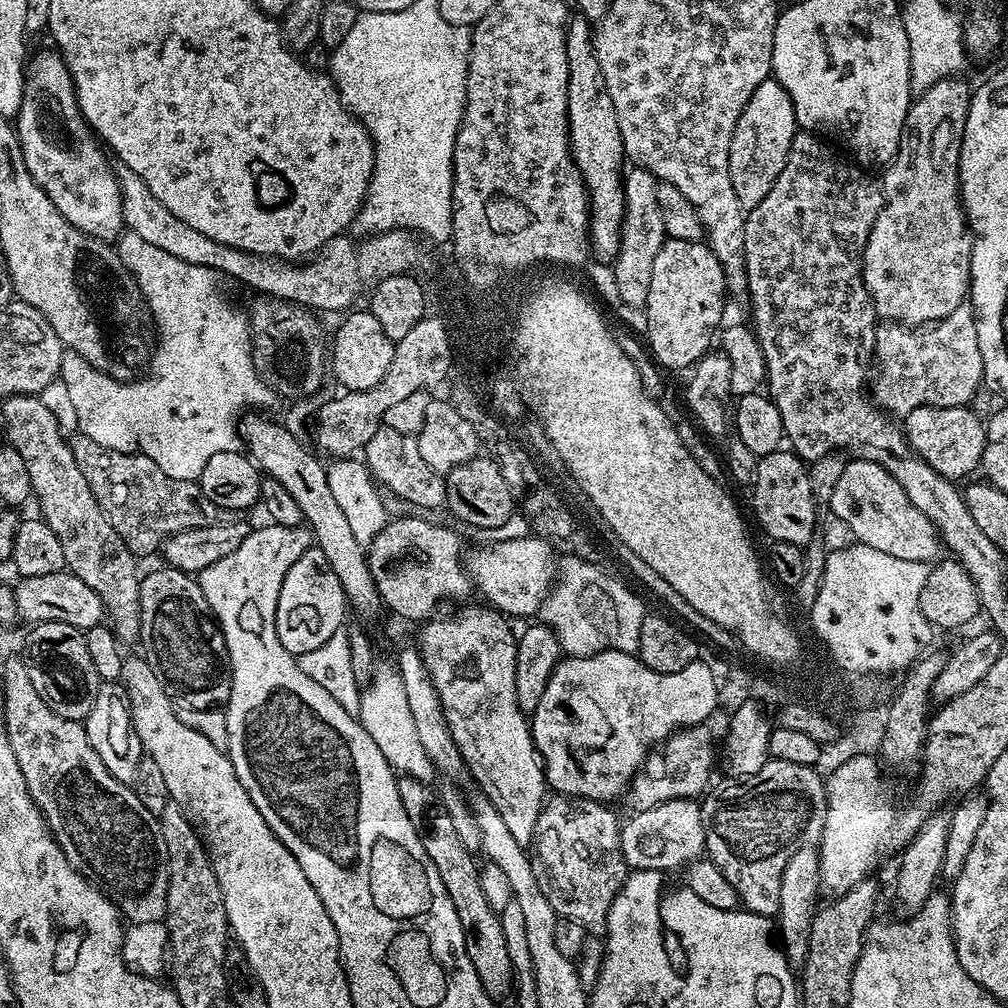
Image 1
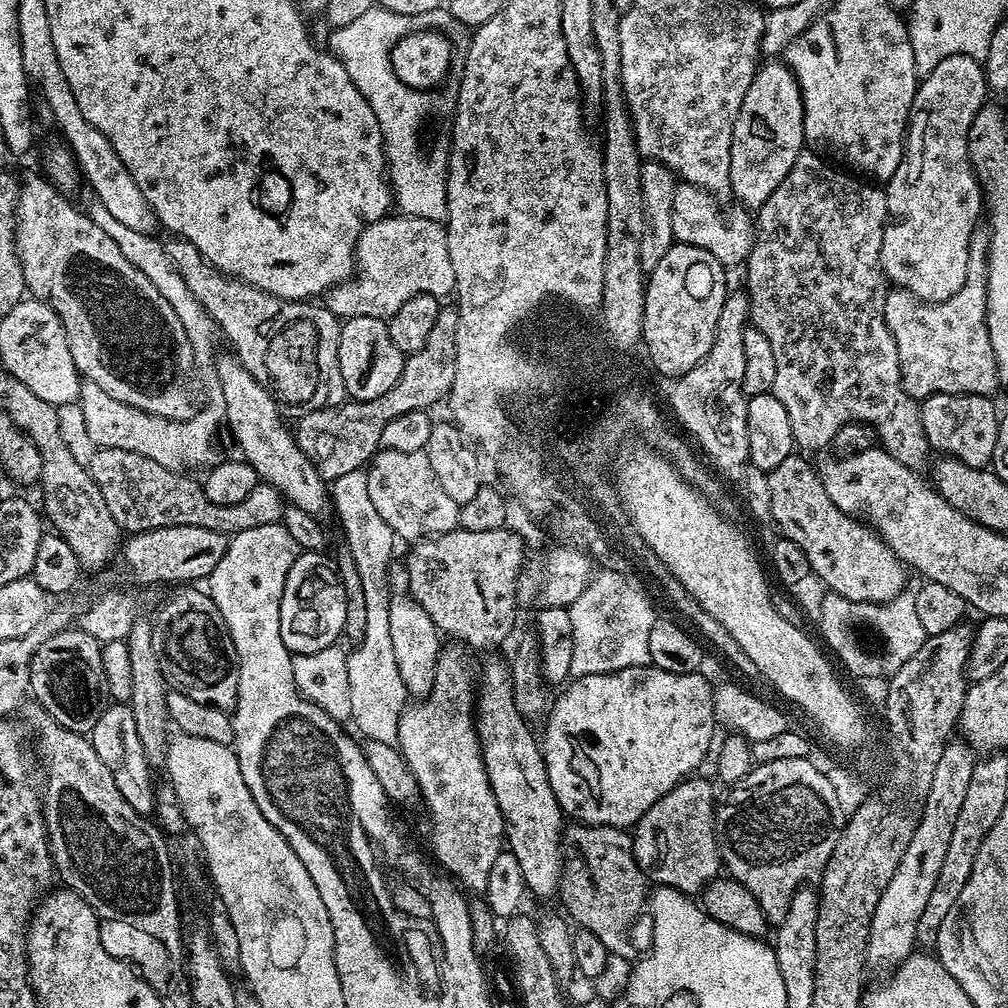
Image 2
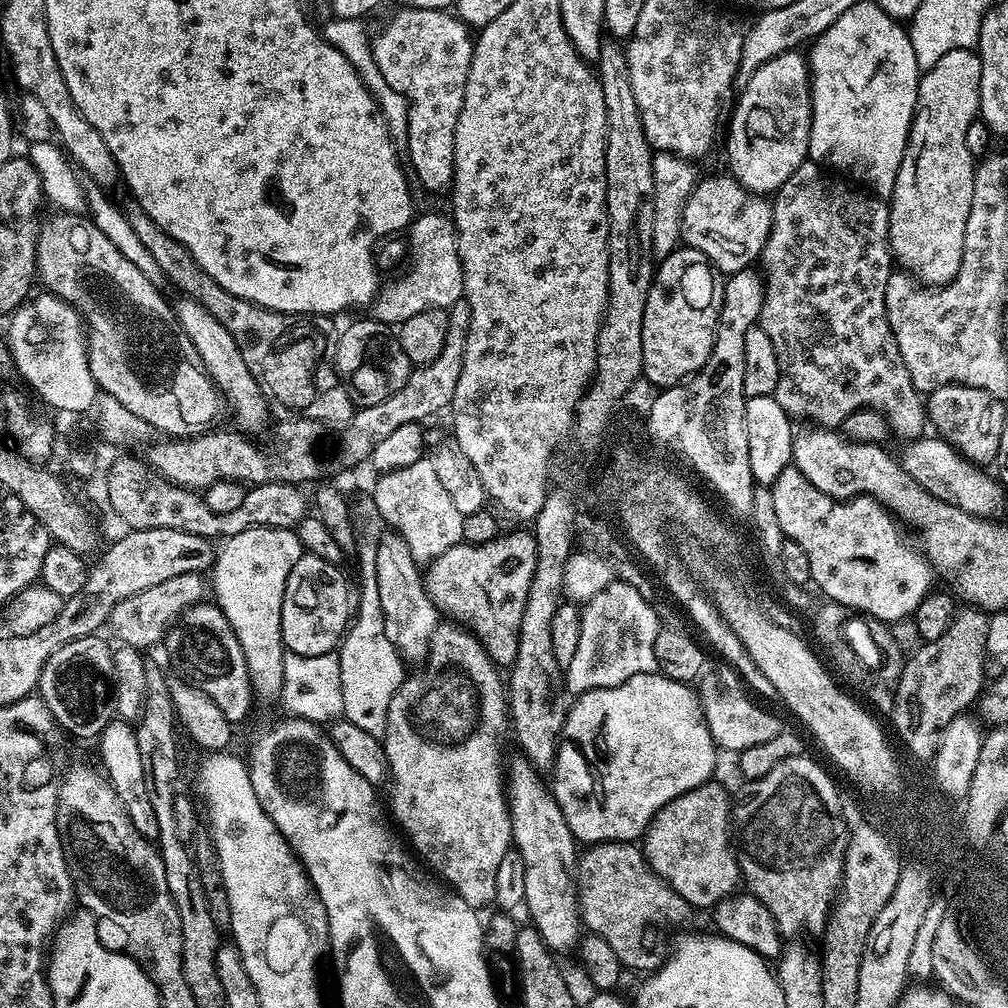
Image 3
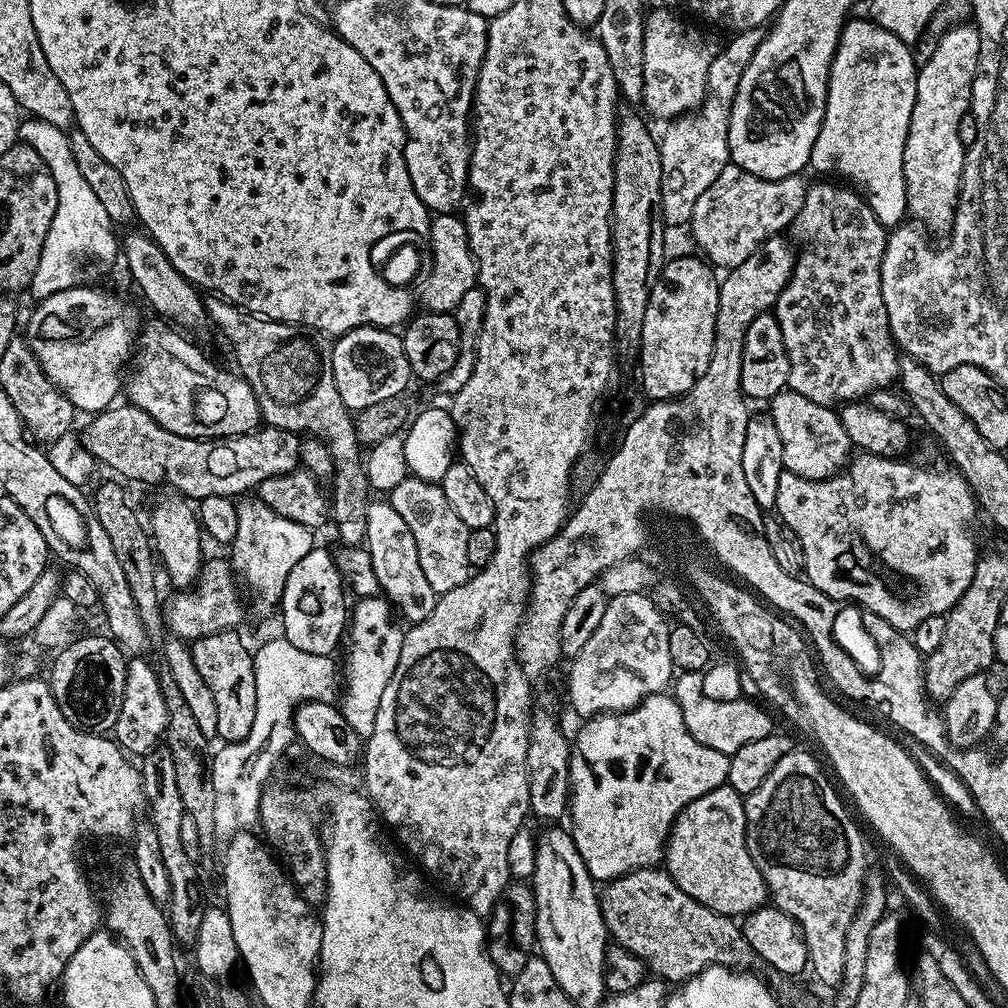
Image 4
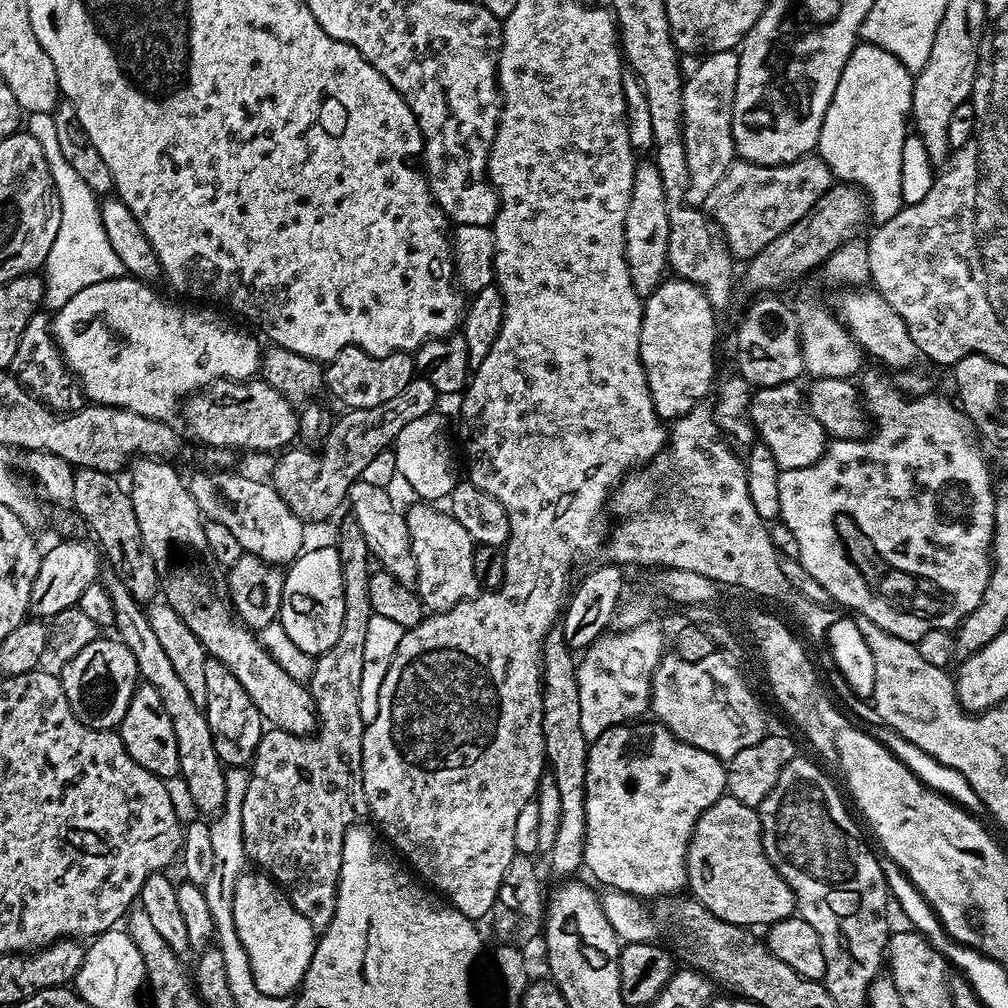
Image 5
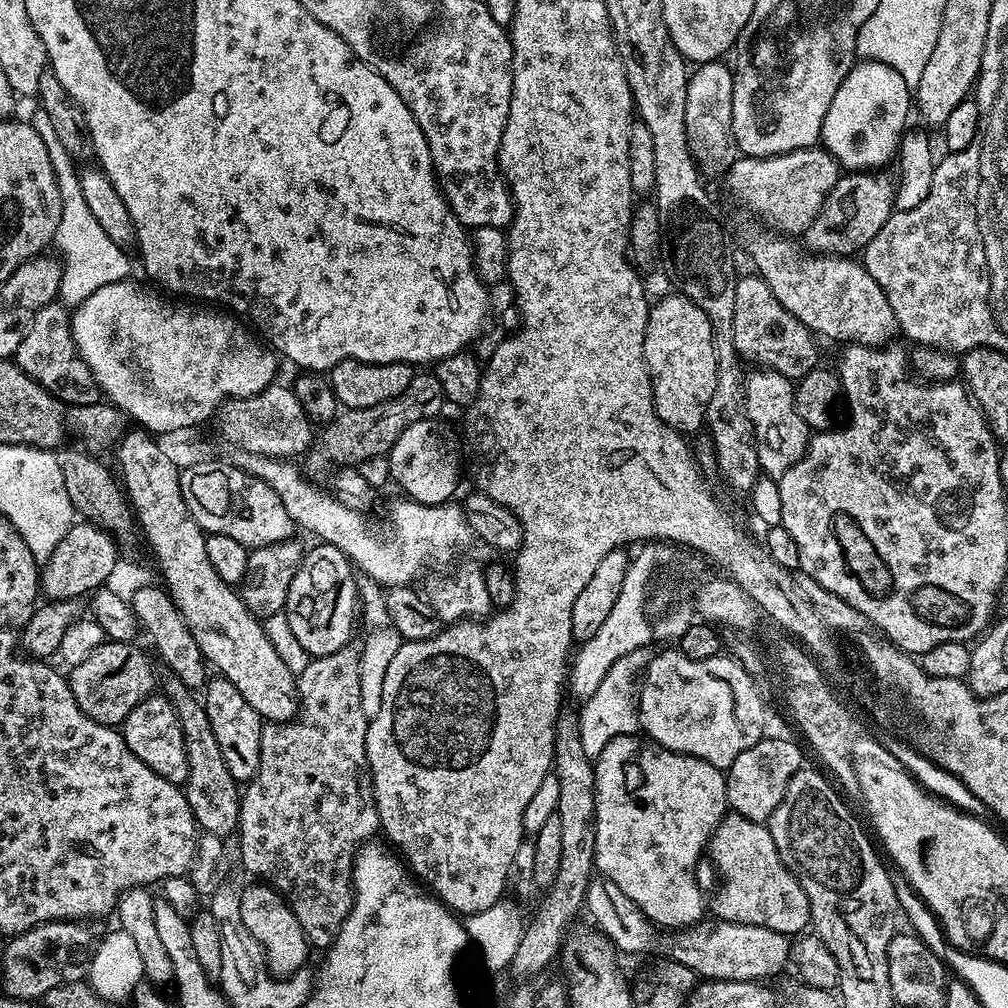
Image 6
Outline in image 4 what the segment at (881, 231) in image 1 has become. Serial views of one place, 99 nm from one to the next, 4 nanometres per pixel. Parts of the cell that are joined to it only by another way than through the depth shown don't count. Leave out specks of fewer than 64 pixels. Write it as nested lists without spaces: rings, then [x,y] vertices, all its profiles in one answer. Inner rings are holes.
[[[961,22],[939,33],[940,41],[932,48],[928,61],[919,65],[916,73],[916,101],[910,114],[910,130],[904,147],[904,181],[908,199],[908,216],[929,233],[947,234],[956,217],[956,204],[960,201],[960,183],[964,177],[966,140],[960,137],[960,123],[972,107],[972,87],[978,70],[980,31],[975,23]]]

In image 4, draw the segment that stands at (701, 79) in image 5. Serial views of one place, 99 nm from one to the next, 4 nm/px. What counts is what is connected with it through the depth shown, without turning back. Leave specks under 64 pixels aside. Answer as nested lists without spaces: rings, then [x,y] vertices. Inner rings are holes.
[[[751,28],[745,32],[737,32],[733,40],[721,47],[719,54],[710,64],[710,74],[706,78],[704,100],[700,107],[686,116],[678,116],[675,120],[663,125],[664,133],[659,133],[660,157],[662,158],[662,198],[660,199],[660,215],[665,225],[687,225],[694,214],[694,202],[718,174],[730,163],[728,154],[728,135],[730,134],[730,114],[734,106],[734,98],[738,94],[738,82],[742,82],[742,74],[754,58],[754,50],[764,41],[765,33],[760,28]]]

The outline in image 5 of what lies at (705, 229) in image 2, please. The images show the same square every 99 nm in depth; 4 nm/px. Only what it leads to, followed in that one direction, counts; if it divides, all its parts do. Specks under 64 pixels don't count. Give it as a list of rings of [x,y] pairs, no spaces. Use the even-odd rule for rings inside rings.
[[[816,154],[773,168],[767,168],[764,164],[733,162],[722,182],[710,190],[706,211],[713,225],[722,233],[733,257],[751,258],[774,242],[778,234],[790,230],[790,226],[808,213],[833,183],[831,170]]]

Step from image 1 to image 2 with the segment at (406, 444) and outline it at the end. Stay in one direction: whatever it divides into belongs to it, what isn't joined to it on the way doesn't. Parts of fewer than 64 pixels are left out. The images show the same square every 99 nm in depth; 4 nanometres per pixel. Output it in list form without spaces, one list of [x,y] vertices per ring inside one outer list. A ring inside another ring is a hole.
[[[385,448],[377,451],[372,457],[366,471],[370,482],[370,498],[379,516],[386,521],[386,526],[390,526],[390,530],[401,541],[415,542],[433,536],[441,536],[447,532],[453,532],[459,525],[460,505],[454,502],[454,498],[446,495],[446,490],[442,490],[438,478],[434,478],[434,470],[430,470],[427,451],[403,452]]]

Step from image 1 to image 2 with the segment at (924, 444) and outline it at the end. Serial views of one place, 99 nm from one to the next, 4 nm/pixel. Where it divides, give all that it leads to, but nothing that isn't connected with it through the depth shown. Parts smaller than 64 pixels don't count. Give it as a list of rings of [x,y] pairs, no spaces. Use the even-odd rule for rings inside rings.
[[[934,394],[927,396],[920,404],[922,414],[922,430],[926,430],[929,449],[936,448],[945,457],[966,462],[971,468],[988,468],[993,463],[1000,429],[1000,416],[993,401],[987,396],[971,396],[970,394]]]

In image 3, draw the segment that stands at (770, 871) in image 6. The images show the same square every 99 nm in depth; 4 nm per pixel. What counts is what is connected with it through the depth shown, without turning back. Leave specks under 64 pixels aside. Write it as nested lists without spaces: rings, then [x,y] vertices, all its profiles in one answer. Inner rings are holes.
[[[709,782],[671,800],[650,822],[642,837],[648,864],[683,898],[685,905],[711,910],[719,900],[741,887],[740,863],[736,860],[732,827],[733,801],[717,782]]]

